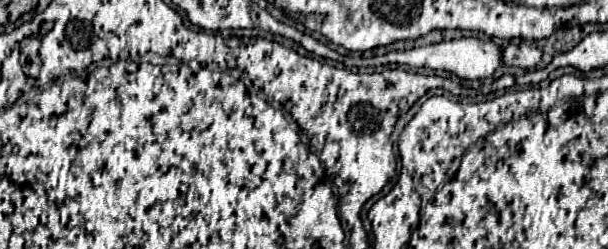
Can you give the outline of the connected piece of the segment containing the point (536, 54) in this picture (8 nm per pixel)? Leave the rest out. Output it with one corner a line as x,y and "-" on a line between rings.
511,42
503,50
503,64
505,66
519,66
523,70
535,70
535,66
541,62
543,50
529,42

